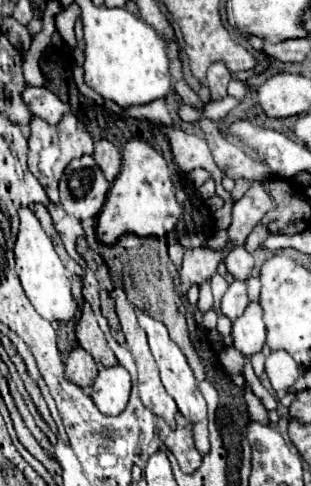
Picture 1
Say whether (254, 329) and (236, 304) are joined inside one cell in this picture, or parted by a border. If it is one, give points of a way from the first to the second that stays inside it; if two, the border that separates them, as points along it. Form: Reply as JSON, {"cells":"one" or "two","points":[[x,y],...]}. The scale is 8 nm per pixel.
{"cells":"two","points":[[232,321],[235,321],[238,317],[241,317],[244,314],[244,311],[246,311],[246,307],[248,307],[248,305],[251,302]]}

